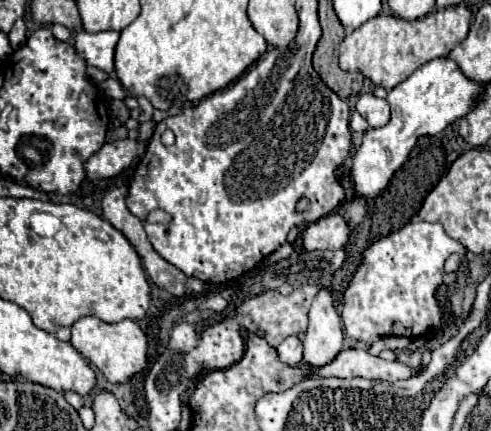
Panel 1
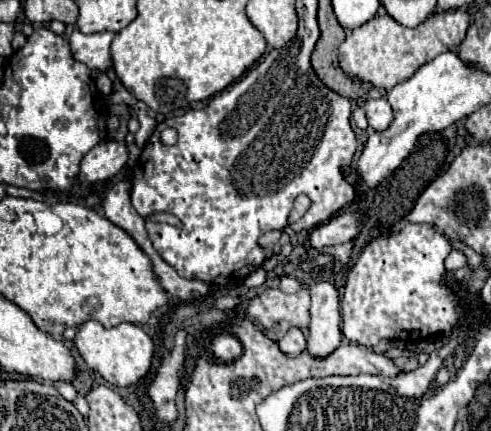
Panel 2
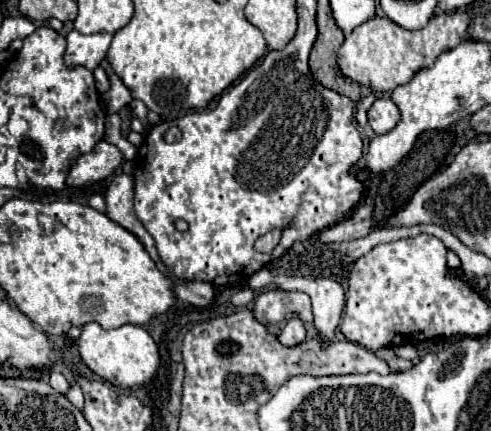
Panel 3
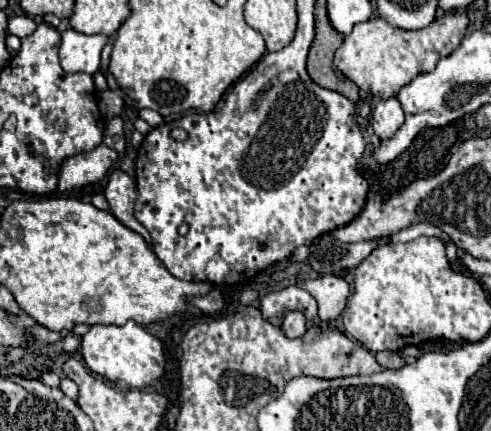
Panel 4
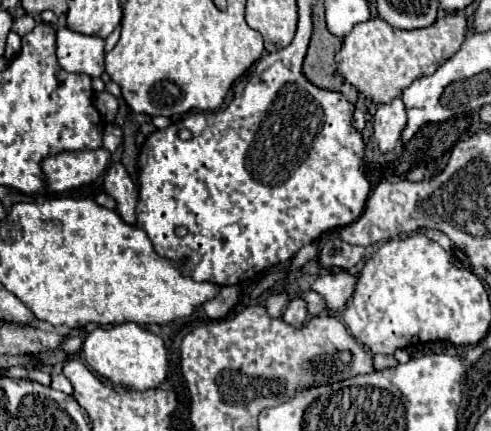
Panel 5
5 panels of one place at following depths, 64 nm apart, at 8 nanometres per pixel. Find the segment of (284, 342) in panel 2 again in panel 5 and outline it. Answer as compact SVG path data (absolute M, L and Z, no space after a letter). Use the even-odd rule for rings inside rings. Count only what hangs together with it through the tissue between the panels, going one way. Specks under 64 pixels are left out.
M292 300L290 306L286 308L282 320L286 324L292 324L294 328L302 328L306 320L306 302L304 300Z

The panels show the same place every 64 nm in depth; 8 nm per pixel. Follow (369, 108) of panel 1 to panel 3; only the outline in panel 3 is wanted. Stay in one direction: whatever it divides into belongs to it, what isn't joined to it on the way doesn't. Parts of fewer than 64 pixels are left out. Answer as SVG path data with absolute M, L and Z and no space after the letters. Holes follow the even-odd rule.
M382 96L376 98L376 102L368 110L368 124L376 134L384 134L392 130L398 120L400 120L398 108L390 98L382 98Z

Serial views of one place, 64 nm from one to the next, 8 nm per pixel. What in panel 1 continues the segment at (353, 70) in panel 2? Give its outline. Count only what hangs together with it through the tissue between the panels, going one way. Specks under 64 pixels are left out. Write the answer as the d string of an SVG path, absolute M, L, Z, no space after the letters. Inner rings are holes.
M466 4L436 10L418 20L402 20L398 16L374 16L360 28L352 30L340 44L340 68L360 70L376 86L392 90L404 82L422 64L446 56L456 44L460 44L470 30L472 10Z

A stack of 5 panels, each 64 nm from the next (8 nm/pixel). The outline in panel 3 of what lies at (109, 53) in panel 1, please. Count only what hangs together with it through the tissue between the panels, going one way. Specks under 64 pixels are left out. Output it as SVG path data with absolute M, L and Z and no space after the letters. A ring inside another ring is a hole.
M70 30L66 36L66 66L84 66L88 70L96 70L102 62L102 58L108 52L108 46L112 42L112 34L98 32L98 34L80 34L76 30Z

